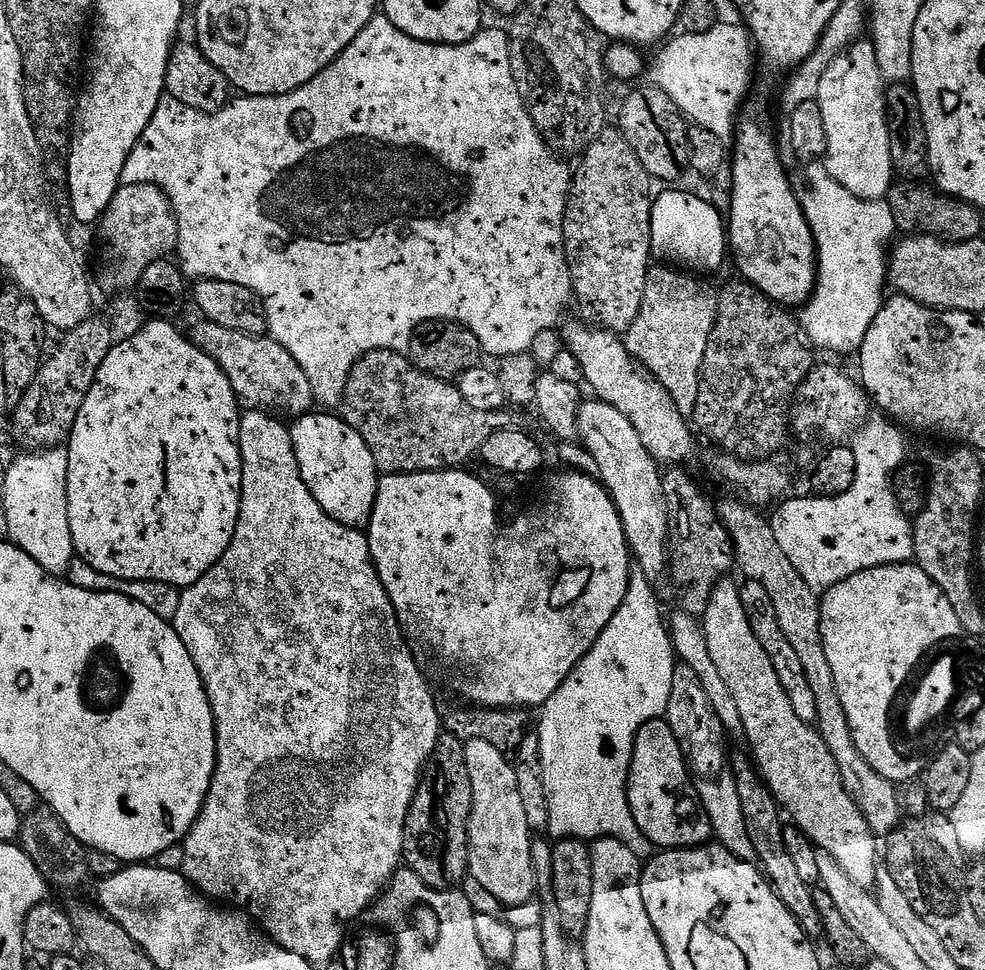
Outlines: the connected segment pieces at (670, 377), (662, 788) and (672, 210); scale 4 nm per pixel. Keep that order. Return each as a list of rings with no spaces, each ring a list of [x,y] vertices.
[[[672,266],[649,267],[640,313],[634,322],[632,331],[626,336],[626,343],[628,349],[632,351],[632,355],[659,380],[670,394],[670,398],[674,398],[678,410],[685,418],[691,415],[692,408],[689,393],[682,392],[680,385],[684,388],[689,387],[696,378],[697,365],[700,364],[701,353],[705,350],[703,335],[706,334],[706,329],[712,328],[712,319],[716,317],[716,301],[718,299],[714,288],[712,292],[711,286],[703,284],[700,280],[703,279]]]
[[[666,722],[643,724],[638,730],[628,771],[628,802],[638,830],[657,849],[699,848],[713,839],[711,822],[693,791],[679,740]]]
[[[676,190],[664,191],[668,192],[661,196],[659,193],[652,205],[653,257],[657,261],[679,266],[696,274],[718,271],[730,248],[722,212],[716,208],[708,208],[707,202],[700,196],[691,196],[688,192],[672,192]]]

